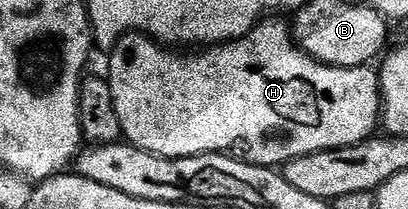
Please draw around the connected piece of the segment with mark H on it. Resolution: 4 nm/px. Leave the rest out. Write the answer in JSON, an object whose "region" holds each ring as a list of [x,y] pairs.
{"region":[[[267,17],[262,21],[255,24],[251,28],[251,32],[247,35],[240,35],[231,40],[230,43],[220,43],[218,45],[208,46],[200,55],[178,55],[178,50],[168,49],[166,46],[160,45],[156,40],[152,39],[149,35],[142,33],[132,33],[130,35],[123,35],[114,47],[110,48],[109,55],[111,60],[107,63],[107,72],[105,72],[105,78],[109,86],[111,86],[111,92],[113,93],[113,109],[117,113],[117,117],[121,121],[121,129],[123,130],[123,139],[128,143],[132,143],[137,149],[145,149],[149,153],[153,153],[157,157],[169,157],[170,159],[180,159],[181,157],[193,157],[194,155],[233,155],[236,159],[244,159],[246,163],[252,163],[258,167],[269,167],[272,169],[282,168],[284,163],[287,163],[290,159],[296,159],[297,157],[305,157],[309,153],[317,153],[318,151],[332,151],[333,149],[341,149],[342,147],[352,147],[358,143],[364,143],[366,139],[372,138],[376,134],[377,128],[381,123],[381,96],[379,94],[379,72],[374,66],[368,65],[365,67],[330,67],[324,63],[318,63],[313,57],[306,55],[302,49],[295,46],[295,40],[291,34],[290,26],[285,22],[282,23],[282,18],[279,17]]]}

